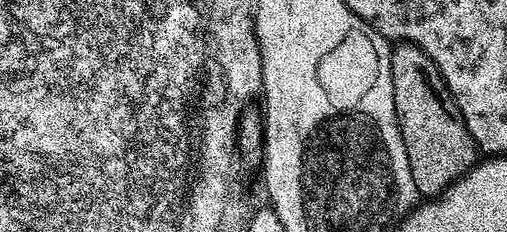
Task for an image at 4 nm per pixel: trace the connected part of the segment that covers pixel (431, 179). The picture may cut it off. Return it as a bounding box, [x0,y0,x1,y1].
[390,42,478,200]

